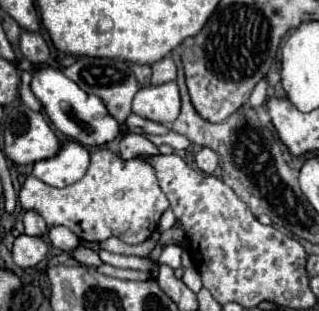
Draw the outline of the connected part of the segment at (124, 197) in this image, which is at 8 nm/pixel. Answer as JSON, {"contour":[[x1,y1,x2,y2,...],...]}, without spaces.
{"contour":[[100,148,90,156,90,168,82,180,66,188,52,188,34,176,28,176,18,192,22,210,38,212,48,228,66,226,84,242,104,242,112,236,126,244,142,244,160,222,164,210,170,208,168,198,158,186,154,168,140,158,120,160,108,148]]}

